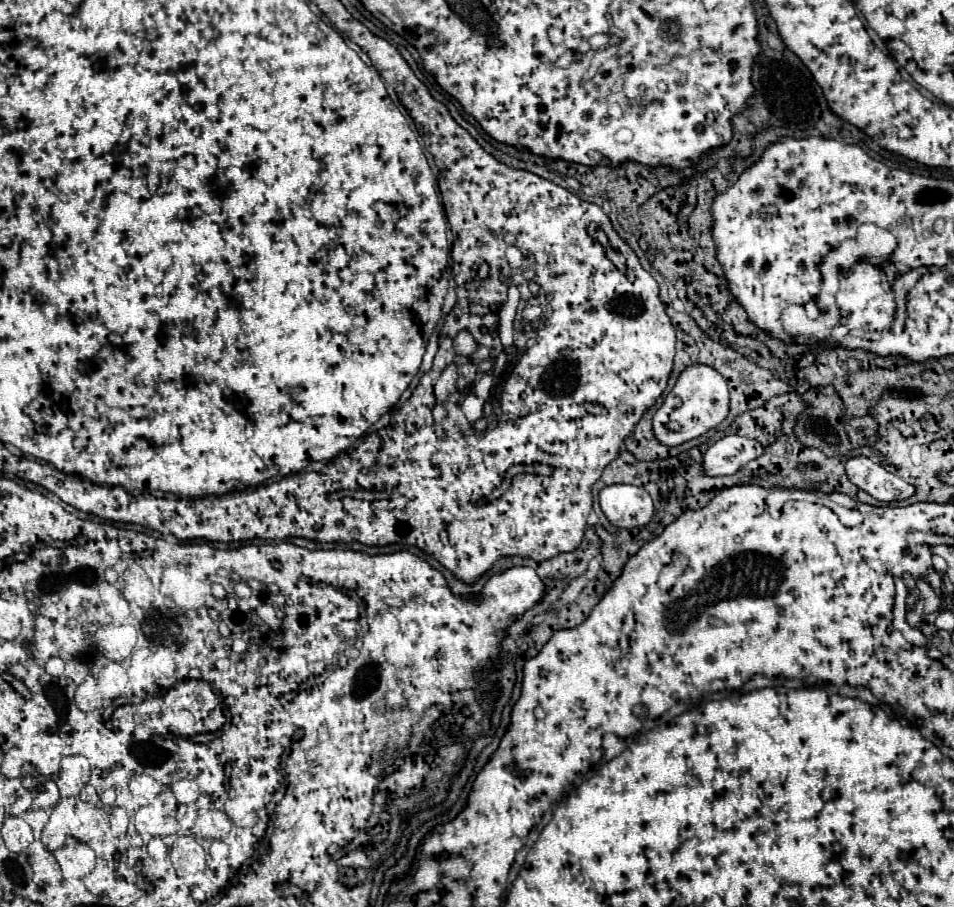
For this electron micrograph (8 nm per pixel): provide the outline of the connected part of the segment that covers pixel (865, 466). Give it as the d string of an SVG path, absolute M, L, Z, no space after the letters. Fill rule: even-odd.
M853 456L847 460L847 476L857 488L865 490L881 502L905 500L915 494L915 488L911 484L887 472L881 464L875 464L865 456Z

